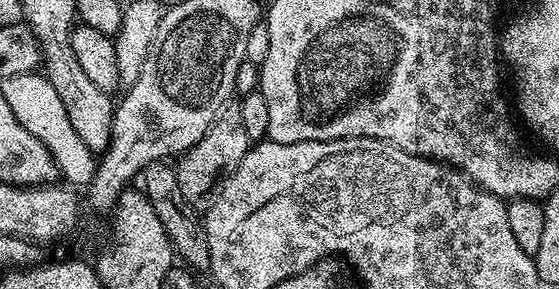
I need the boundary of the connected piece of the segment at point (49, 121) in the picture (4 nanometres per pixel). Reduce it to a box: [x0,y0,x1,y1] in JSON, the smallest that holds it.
[17,72,98,186]

